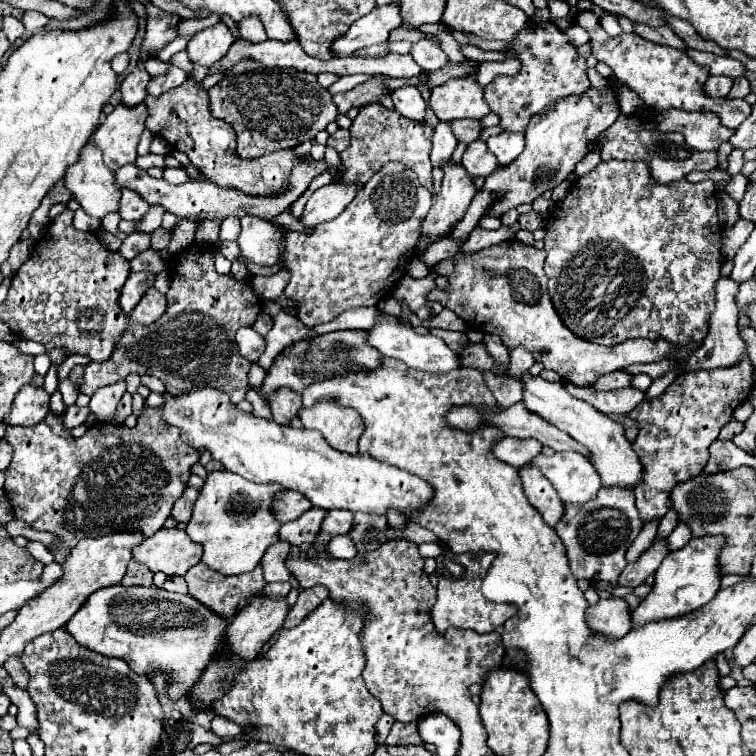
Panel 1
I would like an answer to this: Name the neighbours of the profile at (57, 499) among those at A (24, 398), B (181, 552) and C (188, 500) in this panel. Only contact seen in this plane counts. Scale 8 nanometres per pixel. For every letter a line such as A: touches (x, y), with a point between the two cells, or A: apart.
A: touches (30, 425)
B: touches (155, 532)
C: touches (176, 501)

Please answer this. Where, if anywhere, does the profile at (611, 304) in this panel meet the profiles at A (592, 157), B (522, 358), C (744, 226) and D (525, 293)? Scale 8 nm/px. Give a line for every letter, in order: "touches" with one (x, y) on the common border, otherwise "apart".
A: touches (590, 170)
B: apart
C: touches (721, 246)
D: touches (584, 338)

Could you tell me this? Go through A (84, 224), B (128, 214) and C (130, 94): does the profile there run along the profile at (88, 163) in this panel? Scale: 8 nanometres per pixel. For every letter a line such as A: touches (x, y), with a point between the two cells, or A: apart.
A: touches (89, 214)
B: touches (119, 201)
C: apart

